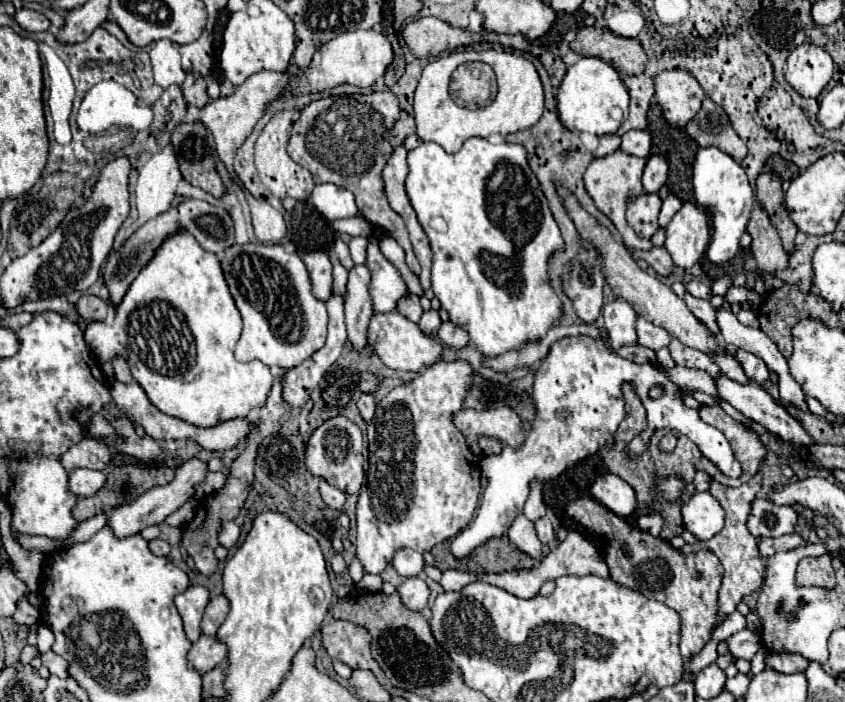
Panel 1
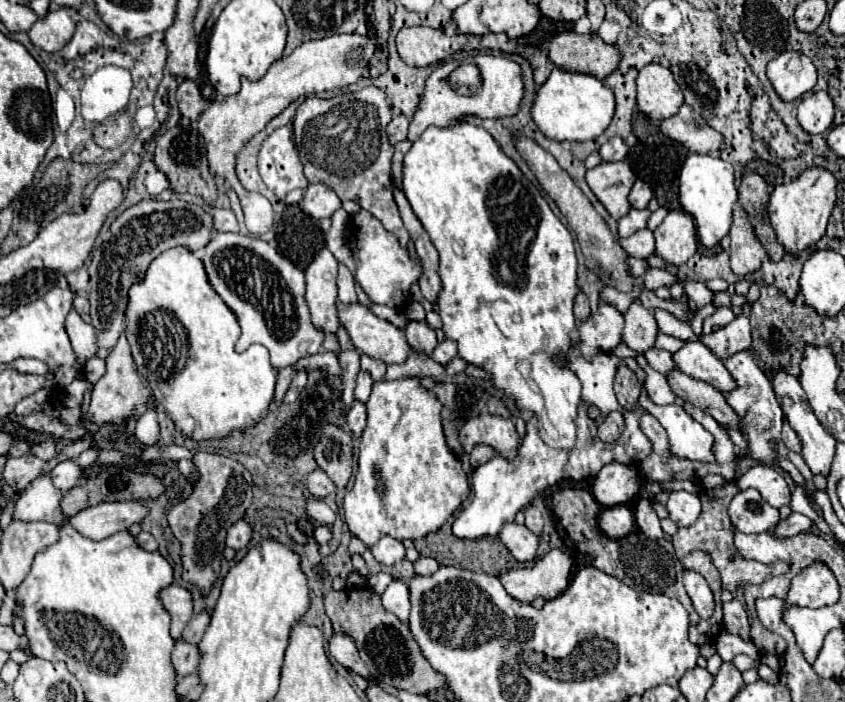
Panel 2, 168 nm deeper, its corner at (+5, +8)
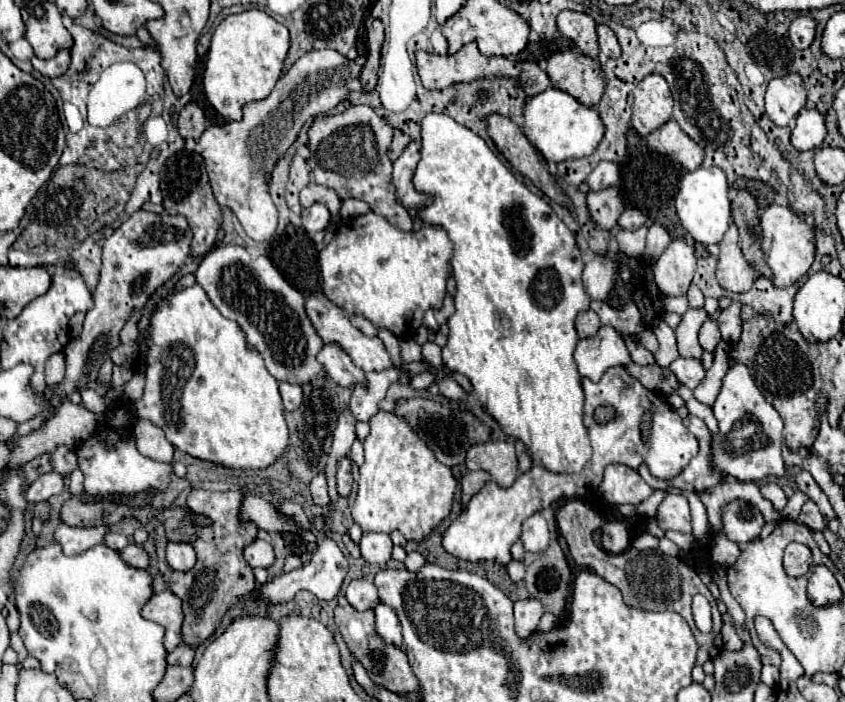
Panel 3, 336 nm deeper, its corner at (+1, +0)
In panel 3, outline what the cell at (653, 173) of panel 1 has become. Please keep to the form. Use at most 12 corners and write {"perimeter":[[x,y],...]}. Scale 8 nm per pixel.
{"perimeter":[[634,207],[622,213],[618,225],[636,229],[648,215]]}

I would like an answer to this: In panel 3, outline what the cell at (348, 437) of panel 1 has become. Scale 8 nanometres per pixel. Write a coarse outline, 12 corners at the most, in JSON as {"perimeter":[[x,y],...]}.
{"perimeter":[[348,457],[336,469],[336,485],[342,497],[348,497],[354,485]]}

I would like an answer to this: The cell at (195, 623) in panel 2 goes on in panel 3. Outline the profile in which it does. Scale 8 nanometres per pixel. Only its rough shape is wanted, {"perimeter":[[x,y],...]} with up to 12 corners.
{"perimeter":[[178,645],[168,653],[168,665],[190,665],[194,647]]}

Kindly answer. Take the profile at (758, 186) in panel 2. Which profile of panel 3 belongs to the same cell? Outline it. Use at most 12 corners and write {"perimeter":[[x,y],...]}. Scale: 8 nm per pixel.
{"perimeter":[[740,189],[732,217],[740,229],[740,247],[754,269],[770,279],[762,251],[760,207]]}

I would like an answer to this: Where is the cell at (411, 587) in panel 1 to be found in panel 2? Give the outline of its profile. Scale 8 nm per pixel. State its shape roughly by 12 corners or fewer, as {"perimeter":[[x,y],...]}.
{"perimeter":[[396,579],[382,593],[382,605],[408,621],[408,587]]}

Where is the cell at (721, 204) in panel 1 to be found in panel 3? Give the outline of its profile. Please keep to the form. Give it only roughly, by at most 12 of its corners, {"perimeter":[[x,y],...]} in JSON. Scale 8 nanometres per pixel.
{"perimeter":[[726,173],[684,175],[676,215],[702,245],[732,221]]}

